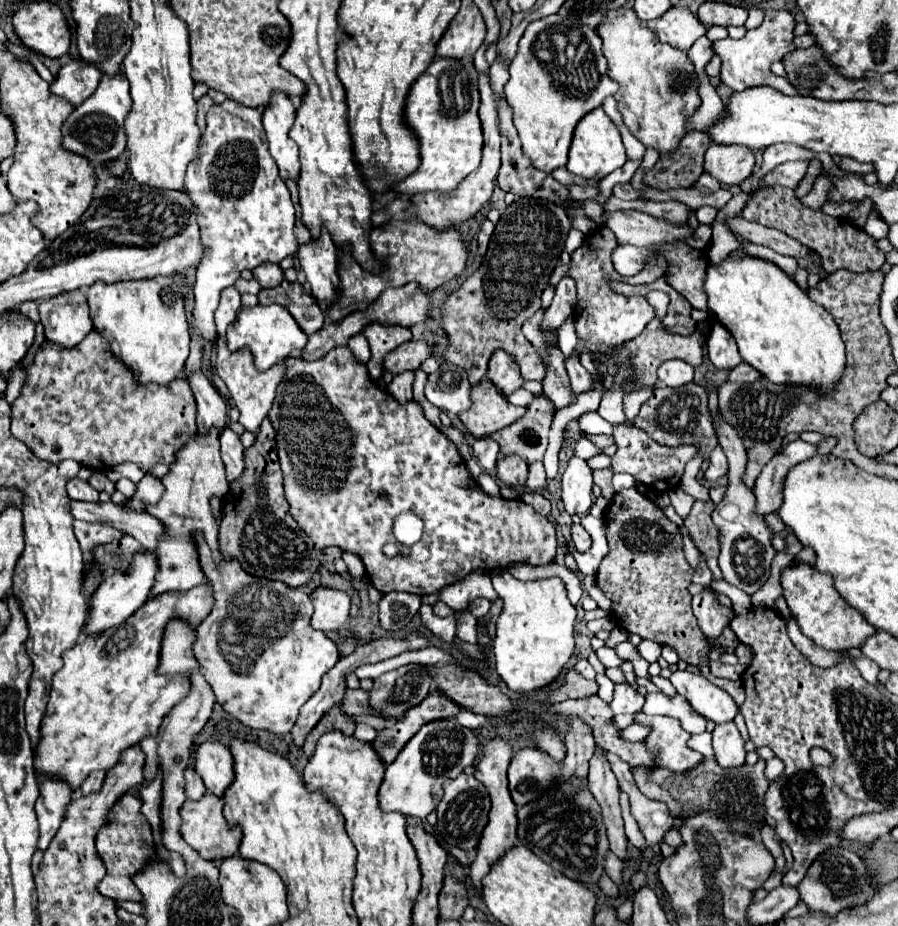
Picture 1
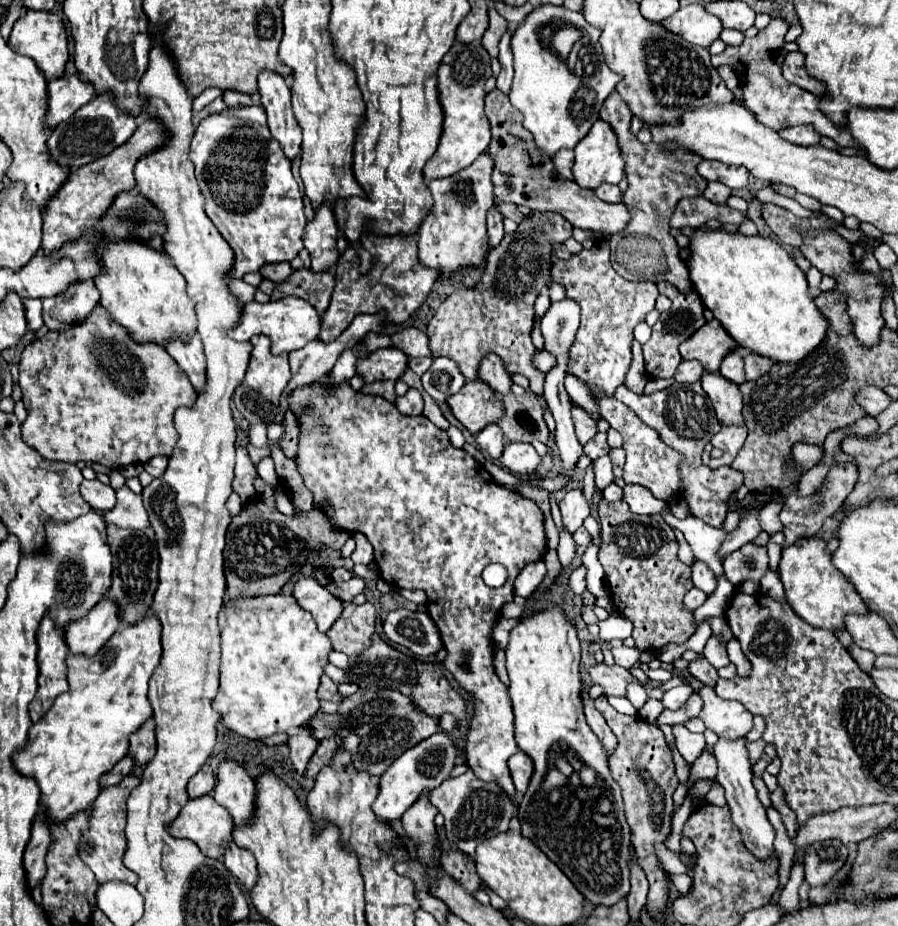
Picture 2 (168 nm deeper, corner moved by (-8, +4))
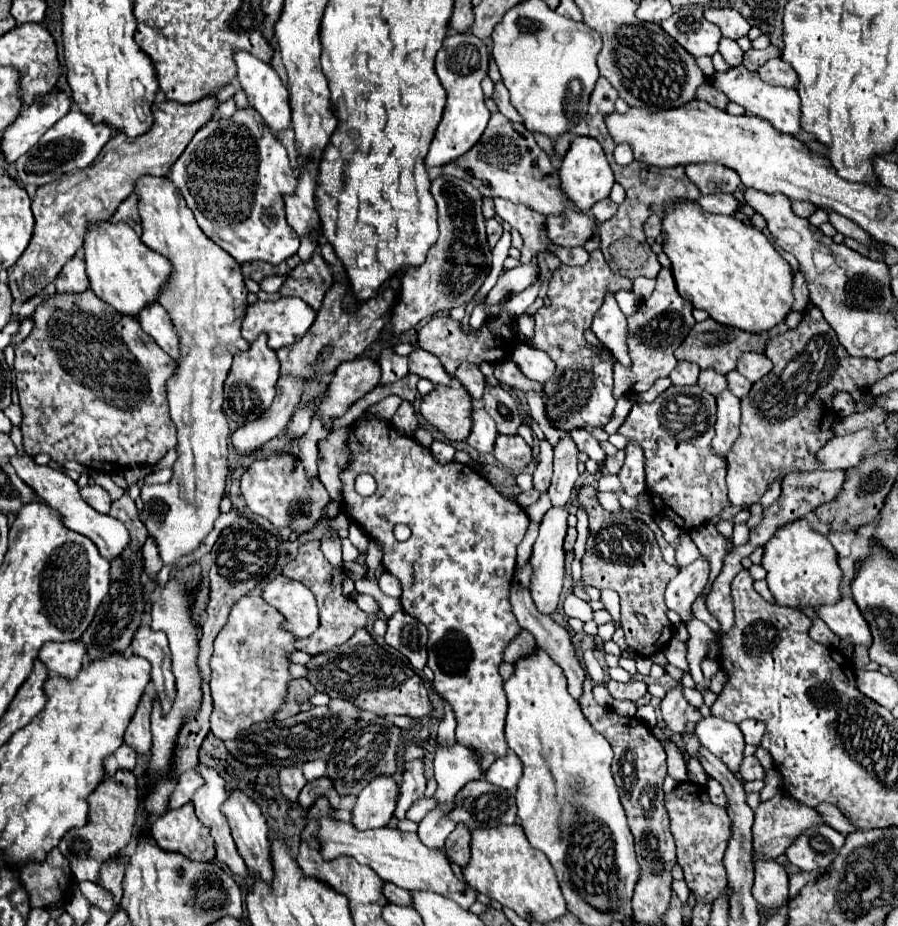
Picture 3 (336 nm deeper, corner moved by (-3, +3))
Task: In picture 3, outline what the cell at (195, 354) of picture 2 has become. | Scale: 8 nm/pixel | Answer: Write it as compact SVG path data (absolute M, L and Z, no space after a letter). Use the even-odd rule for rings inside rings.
M159 303L147 305L147 309L141 309L141 313L137 315L137 321L139 321L141 329L147 335L151 335L165 353L169 353L173 359L179 357L177 333L173 329L169 315L165 313L165 309Z

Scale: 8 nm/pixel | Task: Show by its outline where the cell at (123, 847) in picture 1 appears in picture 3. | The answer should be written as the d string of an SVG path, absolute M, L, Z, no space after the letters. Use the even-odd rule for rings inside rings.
M119 769L115 777L105 777L101 785L87 797L89 805L89 817L87 825L79 829L71 829L59 845L59 851L67 857L69 867L73 871L73 877L77 881L97 881L99 879L99 869L101 865L123 851L127 843L131 841L135 817L137 817L137 805L139 805L139 795L137 795L137 779L131 771Z

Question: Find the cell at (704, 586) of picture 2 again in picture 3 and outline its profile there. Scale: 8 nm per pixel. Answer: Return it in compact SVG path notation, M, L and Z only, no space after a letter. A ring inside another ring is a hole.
M681 533L681 535L679 535L679 541L677 541L677 545L675 545L675 559L677 559L679 567L685 567L685 565L693 563L699 555L701 555L701 553L699 553L697 545L691 541L689 533Z

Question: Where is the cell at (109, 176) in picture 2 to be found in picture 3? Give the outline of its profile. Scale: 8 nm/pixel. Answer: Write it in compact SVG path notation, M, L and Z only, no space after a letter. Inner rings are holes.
M209 95L191 105L177 105L173 101L155 103L155 123L145 135L129 139L125 137L125 133L115 133L107 141L101 159L97 159L93 165L89 165L87 169L71 171L69 175L63 175L49 185L37 187L31 205L35 215L33 237L19 261L9 269L9 287L13 299L27 301L39 295L59 275L67 259L71 259L83 247L87 225L91 221L109 221L117 211L119 203L133 193L133 187L139 177L165 177L171 165L185 151L193 135L203 125L207 125L209 119L213 119L217 105L219 101L215 95Z

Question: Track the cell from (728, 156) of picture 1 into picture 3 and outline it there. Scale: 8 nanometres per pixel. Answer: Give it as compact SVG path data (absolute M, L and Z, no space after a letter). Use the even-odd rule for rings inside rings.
M693 163L685 165L685 173L699 187L703 195L709 193L733 193L741 183L737 173L717 163Z

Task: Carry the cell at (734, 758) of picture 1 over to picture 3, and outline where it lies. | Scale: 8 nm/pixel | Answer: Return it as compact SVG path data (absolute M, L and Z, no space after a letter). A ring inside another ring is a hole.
M761 859L755 863L753 897L763 909L779 909L787 899L789 881L787 873L773 859Z

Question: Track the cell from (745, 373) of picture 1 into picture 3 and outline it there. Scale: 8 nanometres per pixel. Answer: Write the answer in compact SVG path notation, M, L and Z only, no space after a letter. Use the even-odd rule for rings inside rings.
M743 353L737 363L737 371L751 383L759 381L773 369L773 363L763 353Z

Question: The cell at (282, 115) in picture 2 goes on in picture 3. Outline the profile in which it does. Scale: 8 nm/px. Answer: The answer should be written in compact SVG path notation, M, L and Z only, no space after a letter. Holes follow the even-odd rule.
M237 51L233 53L233 61L237 65L237 81L241 85L241 89L247 93L249 99L249 107L257 109L261 113L261 117L265 119L265 123L269 125L269 129L277 135L279 131L287 129L291 123L291 109L289 109L289 91L285 89L283 81L279 79L279 75L273 71L273 67L257 57L253 57L247 51Z

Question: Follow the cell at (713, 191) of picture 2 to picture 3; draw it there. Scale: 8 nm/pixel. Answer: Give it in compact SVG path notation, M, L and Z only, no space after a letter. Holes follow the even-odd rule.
M717 193L717 195L703 195L699 199L701 207L707 209L709 213L721 213L721 215L733 215L739 205L737 205L737 199L733 195L727 195L727 193Z

